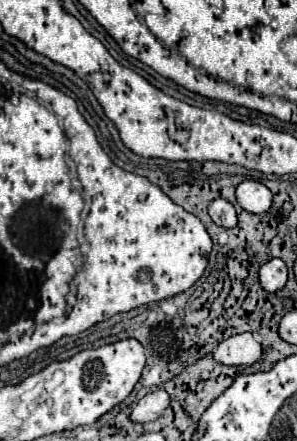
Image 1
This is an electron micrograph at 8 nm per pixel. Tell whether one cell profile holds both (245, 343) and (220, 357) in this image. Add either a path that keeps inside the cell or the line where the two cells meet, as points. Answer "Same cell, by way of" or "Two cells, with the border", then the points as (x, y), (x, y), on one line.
Same cell, by way of (227, 360)

